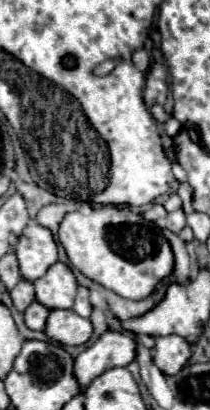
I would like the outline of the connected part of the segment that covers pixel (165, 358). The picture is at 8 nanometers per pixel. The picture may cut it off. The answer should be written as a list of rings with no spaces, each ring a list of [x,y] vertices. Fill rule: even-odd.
[[[167,335],[155,339],[153,363],[165,375],[177,375],[189,357],[191,357],[191,345],[183,337]]]

